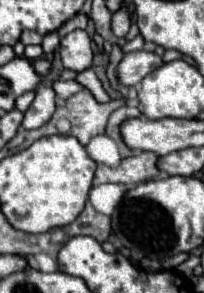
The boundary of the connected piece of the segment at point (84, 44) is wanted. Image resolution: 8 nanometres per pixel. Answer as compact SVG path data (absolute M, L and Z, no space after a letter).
M74 30L66 34L60 42L60 56L62 56L64 68L84 72L92 64L90 36L84 30Z

